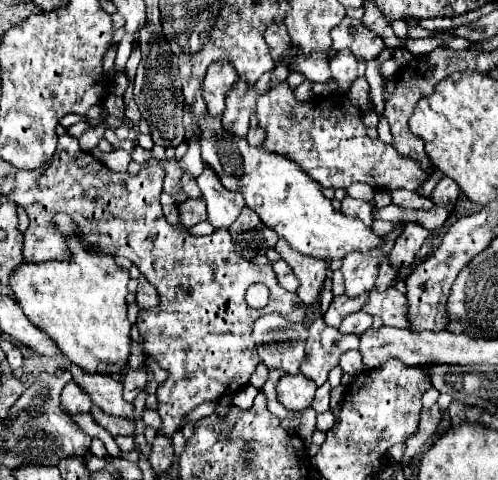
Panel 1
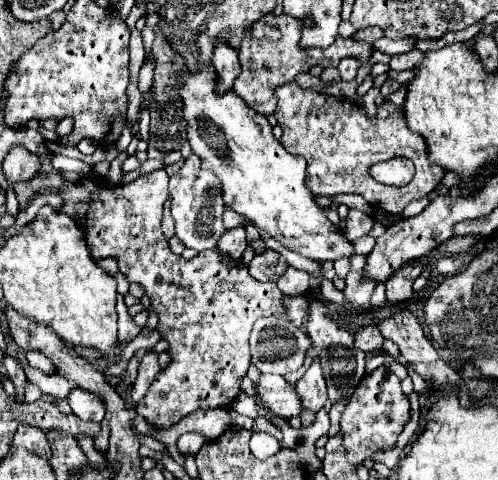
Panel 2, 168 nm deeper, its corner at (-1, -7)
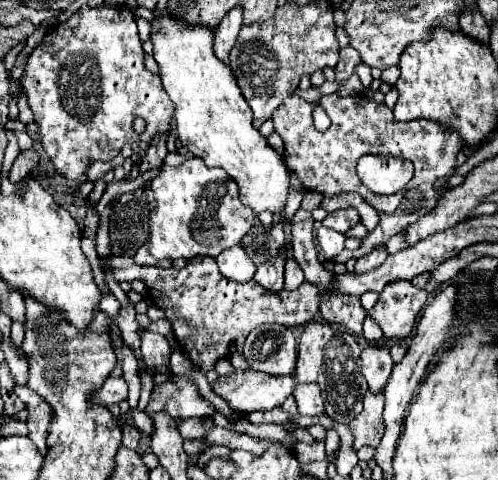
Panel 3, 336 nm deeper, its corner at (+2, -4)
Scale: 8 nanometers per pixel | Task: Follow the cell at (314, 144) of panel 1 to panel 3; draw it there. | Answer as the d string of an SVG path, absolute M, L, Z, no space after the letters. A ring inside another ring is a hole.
M334 93L334 95L322 95L318 103L332 121L332 125L324 133L316 131L314 127L312 121L314 103L306 103L296 95L290 95L272 117L274 129L284 141L284 163L308 191L318 191L322 195L358 193L378 213L382 211L392 213L400 205L404 193L402 191L394 195L370 193L370 189L366 189L356 175L356 163L362 155L402 157L412 161L416 169L416 179L412 181L412 185L416 185L420 179L422 183L434 183L436 179L450 177L456 169L456 155L464 145L458 133L454 133L454 129L446 129L446 125L422 119L398 123L394 121L392 111L384 103L372 101L366 95L356 95L354 99Z

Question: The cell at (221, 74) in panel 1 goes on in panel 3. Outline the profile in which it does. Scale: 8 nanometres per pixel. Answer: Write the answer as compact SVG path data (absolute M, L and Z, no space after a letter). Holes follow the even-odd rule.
M234 7L218 23L218 29L214 29L214 53L220 61L228 63L228 53L236 43L240 27L242 27L242 7Z

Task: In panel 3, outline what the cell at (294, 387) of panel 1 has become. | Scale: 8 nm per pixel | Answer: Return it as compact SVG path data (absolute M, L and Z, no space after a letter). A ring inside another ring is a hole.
M234 369L230 375L218 375L210 387L232 411L268 411L284 403L294 389L294 379Z

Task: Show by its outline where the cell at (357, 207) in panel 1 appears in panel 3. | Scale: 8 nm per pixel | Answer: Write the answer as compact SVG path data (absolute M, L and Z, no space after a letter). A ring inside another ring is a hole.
M348 207L348 209L338 209L334 213L328 213L326 219L322 221L324 227L330 227L330 229L336 229L340 233L346 233L348 229L352 229L354 225L360 223L360 215L356 209Z

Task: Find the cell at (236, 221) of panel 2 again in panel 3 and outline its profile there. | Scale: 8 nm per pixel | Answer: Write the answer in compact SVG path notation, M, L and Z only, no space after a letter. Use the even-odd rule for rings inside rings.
M366 317L366 321L364 321L364 339L368 343L376 343L382 339L382 329L370 317Z

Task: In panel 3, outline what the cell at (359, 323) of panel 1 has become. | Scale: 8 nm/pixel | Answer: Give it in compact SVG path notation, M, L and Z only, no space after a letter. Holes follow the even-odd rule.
M368 345L362 349L362 375L366 377L370 391L378 393L386 387L392 367L394 367L394 361L388 353L388 347Z

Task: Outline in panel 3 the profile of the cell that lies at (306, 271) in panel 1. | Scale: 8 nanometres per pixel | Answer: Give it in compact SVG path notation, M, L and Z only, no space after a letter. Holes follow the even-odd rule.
M308 323L298 345L298 365L294 373L296 381L318 383L324 397L324 413L342 425L348 425L362 411L362 397L368 391L366 379L360 373L360 351L362 347L350 331L330 327L328 323Z

